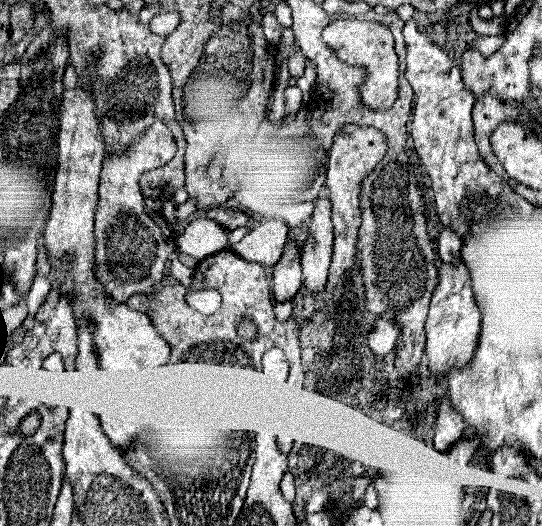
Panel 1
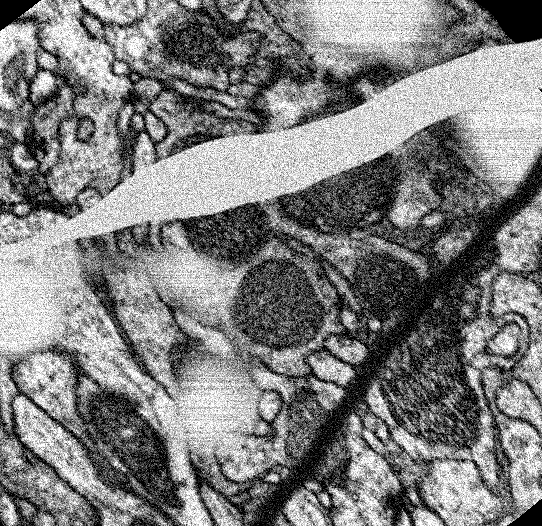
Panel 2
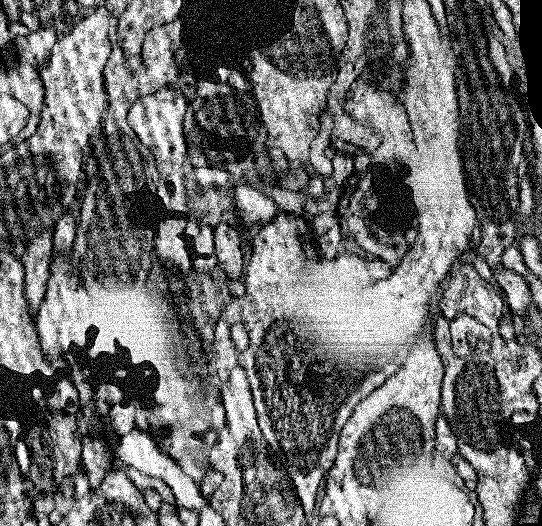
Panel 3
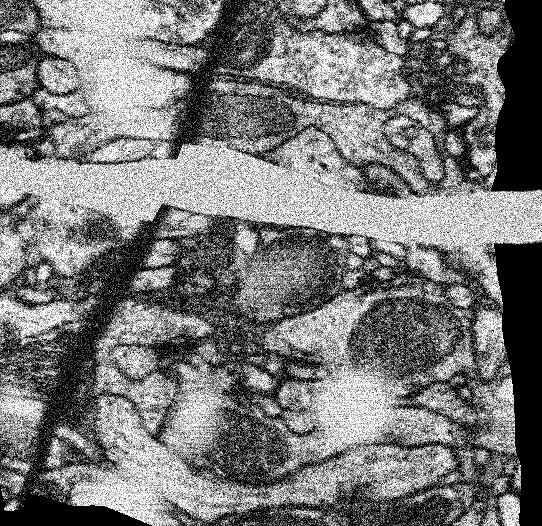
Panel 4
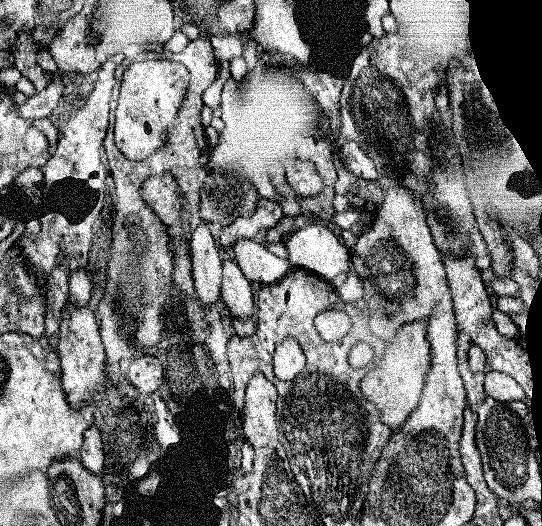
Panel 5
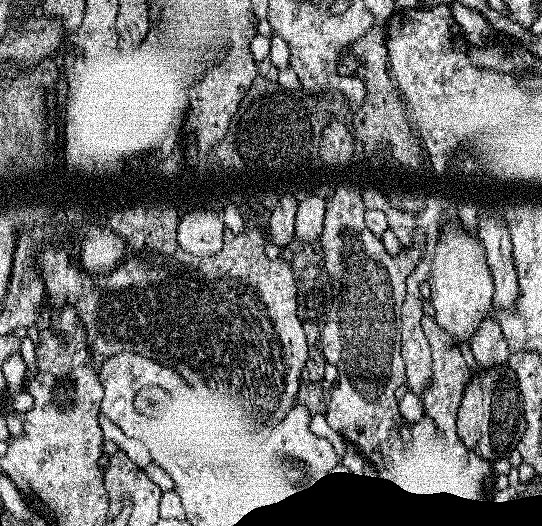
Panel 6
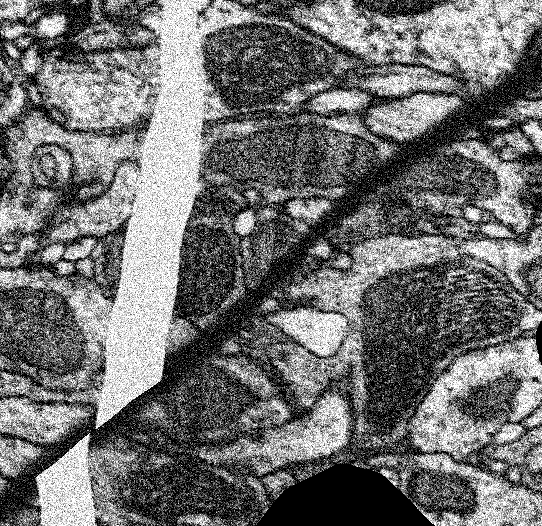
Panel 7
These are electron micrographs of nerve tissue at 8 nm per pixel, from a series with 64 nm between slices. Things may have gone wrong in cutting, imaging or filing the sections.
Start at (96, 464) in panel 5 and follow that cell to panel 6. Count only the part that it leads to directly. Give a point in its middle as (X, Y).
(489, 346)

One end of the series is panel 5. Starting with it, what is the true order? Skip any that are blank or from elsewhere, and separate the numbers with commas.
5, 1, 3, 4, 7, 6, 2

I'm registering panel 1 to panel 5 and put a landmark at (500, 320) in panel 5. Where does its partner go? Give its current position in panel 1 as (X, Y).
(28, 327)

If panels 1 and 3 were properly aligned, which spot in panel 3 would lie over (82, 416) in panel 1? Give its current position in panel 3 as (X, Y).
(424, 337)

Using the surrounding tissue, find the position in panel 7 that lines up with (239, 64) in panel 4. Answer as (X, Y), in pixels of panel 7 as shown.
(247, 102)

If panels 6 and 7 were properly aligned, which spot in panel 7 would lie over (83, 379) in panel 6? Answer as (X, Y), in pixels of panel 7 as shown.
(426, 470)

